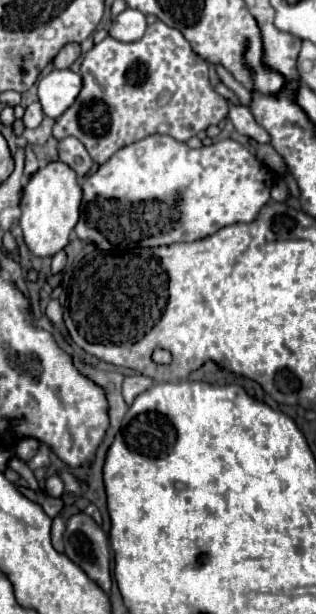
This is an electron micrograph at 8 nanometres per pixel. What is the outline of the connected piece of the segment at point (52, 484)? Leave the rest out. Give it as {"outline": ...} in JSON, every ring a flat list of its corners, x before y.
{"outline":[[52,475,46,479,46,495,50,497,60,497,64,493,64,485,62,485,62,479,58,475]]}

